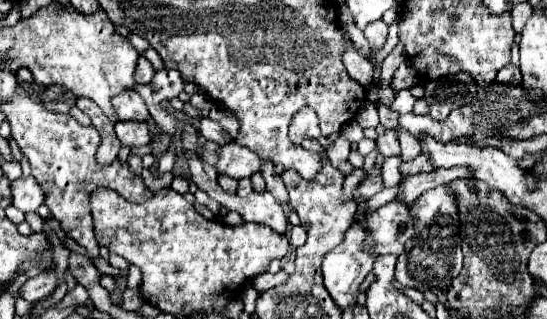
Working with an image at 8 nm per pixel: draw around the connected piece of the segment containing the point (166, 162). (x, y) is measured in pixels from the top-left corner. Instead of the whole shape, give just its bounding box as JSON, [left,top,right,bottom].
[157,146,175,172]

